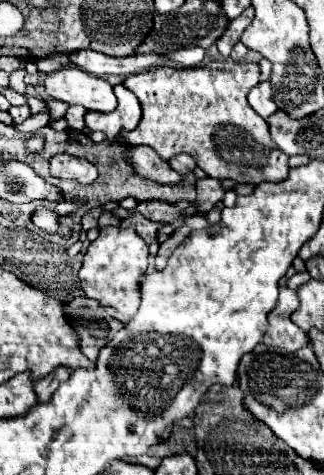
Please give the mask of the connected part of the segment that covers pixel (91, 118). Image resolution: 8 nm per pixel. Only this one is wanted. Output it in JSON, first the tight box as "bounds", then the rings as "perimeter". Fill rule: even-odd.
{"bounds":[84,85,140,139],"perimeter":[[[122,85],[114,87],[114,95],[118,99],[118,107],[110,113],[88,111],[84,121],[90,131],[104,131],[108,139],[118,139],[122,129],[134,129],[140,121],[140,103],[138,99],[126,91]]]}

